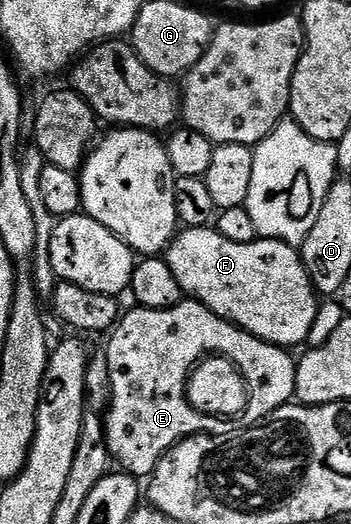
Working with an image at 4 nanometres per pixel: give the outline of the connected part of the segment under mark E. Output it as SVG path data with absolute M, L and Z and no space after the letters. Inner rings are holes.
M182 301L170 309L146 309L133 306L133 311L123 316L111 332L112 340L108 343L106 354L110 361L110 385L112 386L112 402L108 404L106 418L103 420L104 440L108 444L108 453L113 460L121 463L123 470L137 477L151 477L160 464L160 458L171 447L188 439L191 435L235 435L238 425L230 425L230 429L222 427L220 421L204 419L194 415L192 409L184 401L184 377L186 371L198 373L210 361L228 363L234 373L246 373L252 389L252 407L248 419L242 423L242 431L249 427L263 424L279 407L289 406L296 393L297 360L291 359L289 352L273 343L262 341L233 323L227 323L218 317L206 305L195 301Z

